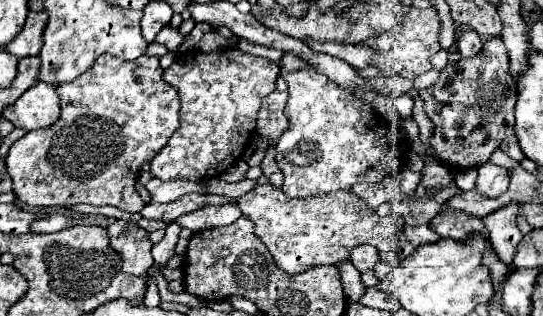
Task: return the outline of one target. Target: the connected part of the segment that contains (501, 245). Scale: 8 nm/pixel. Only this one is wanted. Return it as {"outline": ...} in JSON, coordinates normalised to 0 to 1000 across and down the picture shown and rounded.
{"outline":[[[941,646],[930,652],[915,671],[908,671],[904,684],[893,684],[893,722],[901,728],[901,766],[912,791],[912,804],[919,810],[923,829],[941,835],[945,810],[952,804],[952,778],[963,753],[963,741],[956,734],[952,709],[948,709],[948,684],[952,684],[956,652]]]}

